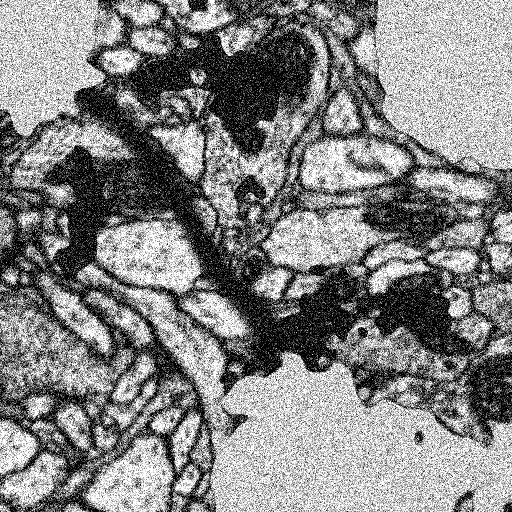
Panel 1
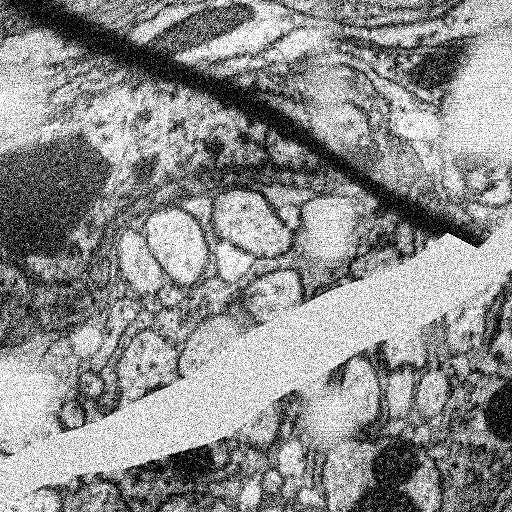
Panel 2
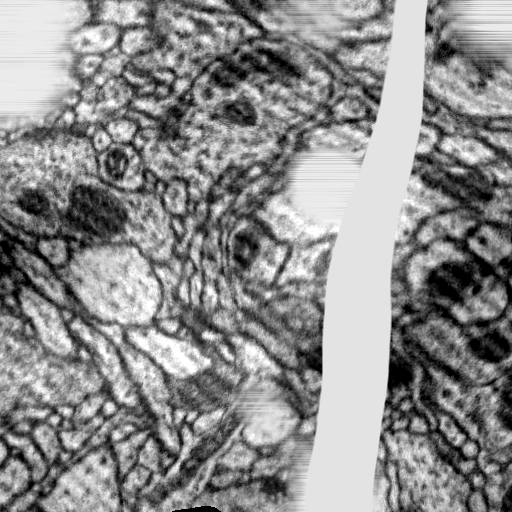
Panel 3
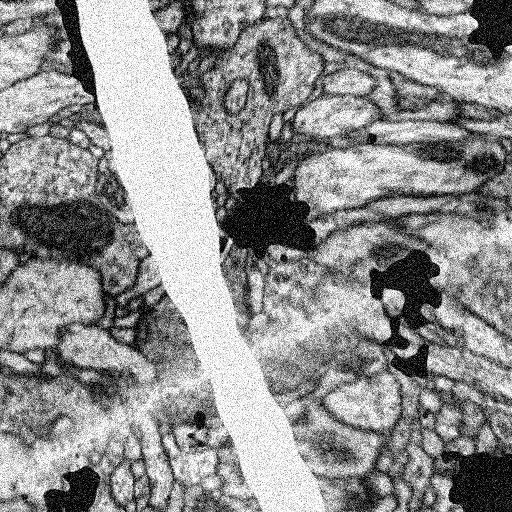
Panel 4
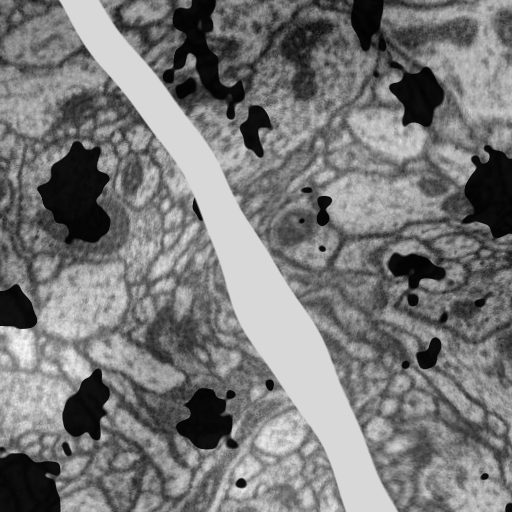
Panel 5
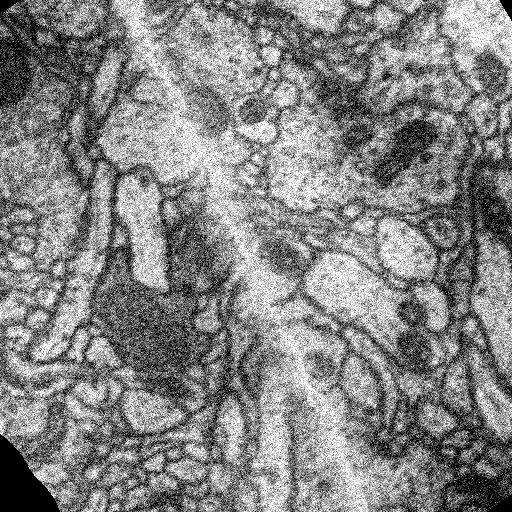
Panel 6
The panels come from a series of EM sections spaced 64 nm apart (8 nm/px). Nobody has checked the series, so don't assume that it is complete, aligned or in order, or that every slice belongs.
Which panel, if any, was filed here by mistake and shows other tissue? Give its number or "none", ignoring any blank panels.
2

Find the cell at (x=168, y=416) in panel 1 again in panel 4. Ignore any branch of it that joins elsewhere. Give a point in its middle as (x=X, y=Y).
(x=133, y=450)

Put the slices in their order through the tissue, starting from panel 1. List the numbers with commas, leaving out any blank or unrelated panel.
1, 3, 5, 6, 4

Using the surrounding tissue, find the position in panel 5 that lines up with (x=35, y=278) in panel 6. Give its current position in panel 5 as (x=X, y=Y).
(x=102, y=462)

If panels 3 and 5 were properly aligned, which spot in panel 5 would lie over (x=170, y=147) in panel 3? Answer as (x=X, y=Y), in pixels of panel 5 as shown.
(x=227, y=127)

